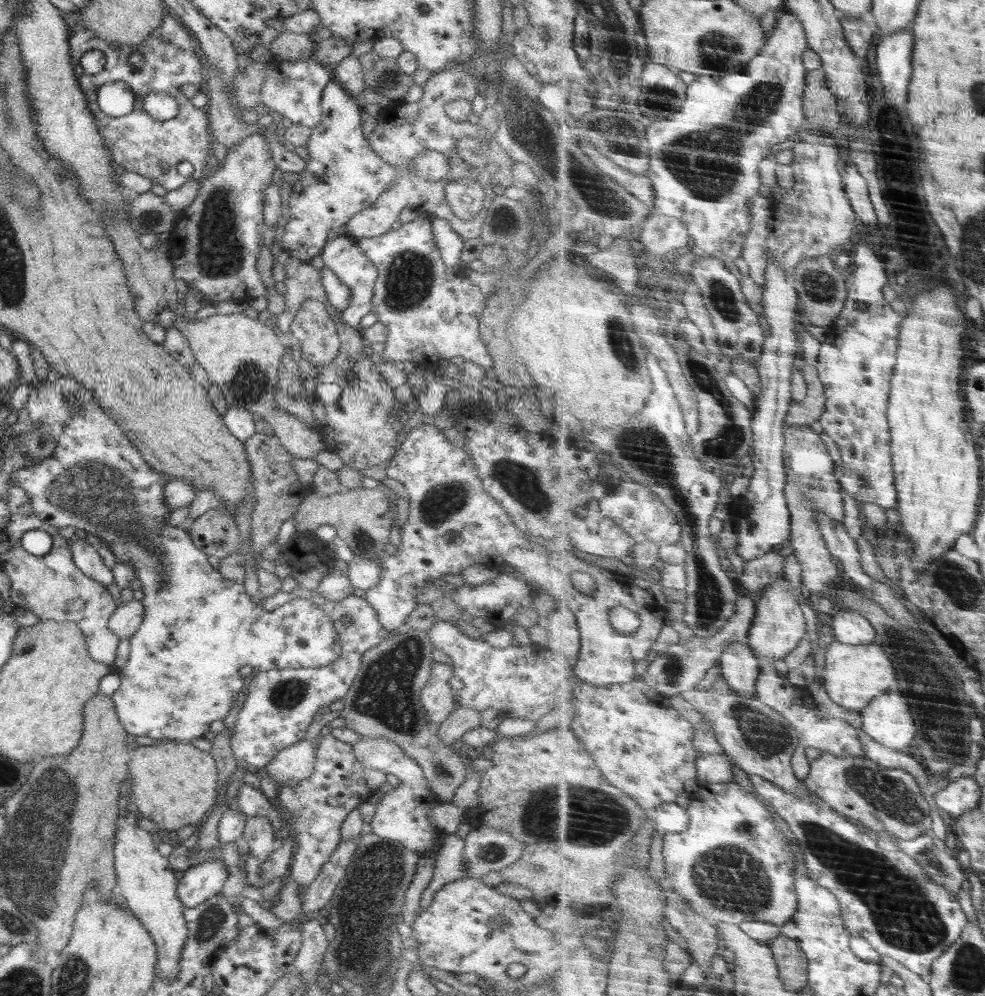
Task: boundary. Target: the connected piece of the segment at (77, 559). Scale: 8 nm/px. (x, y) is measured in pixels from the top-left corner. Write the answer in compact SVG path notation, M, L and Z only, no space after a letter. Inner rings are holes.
M82 534L80 539L70 546L74 565L88 578L104 586L110 585L114 580L113 571L104 565L104 560L99 555L100 551L95 547L96 542Z

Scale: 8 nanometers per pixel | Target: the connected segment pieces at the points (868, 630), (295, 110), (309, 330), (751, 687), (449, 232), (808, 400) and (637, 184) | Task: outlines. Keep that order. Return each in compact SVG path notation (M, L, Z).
M857 610L835 611L830 618L834 621L837 640L846 644L871 645L879 636L878 630L872 622Z
M272 56L268 62L256 62L239 70L234 78L234 95L242 112L256 109L262 104L275 113L277 118L287 118L293 124L313 129L322 124L322 92L332 82L331 74L314 59L281 61Z
M312 298L300 305L290 331L298 339L304 361L315 368L330 365L341 345L335 322L326 307Z
M747 641L732 643L720 662L728 684L740 698L758 698L761 662Z
M431 217L430 226L444 264L450 268L460 268L462 266L460 252L464 246L463 238L452 230L446 220Z
M800 364L800 367L808 384L808 396L800 403L794 402L792 410L788 413L788 424L792 426L818 422L826 412L829 399L819 369L804 364Z
M582 144L584 152L588 152L588 156L592 156L592 160L606 170L614 180L624 185L632 194L641 198L644 202L652 205L653 200L657 197L654 190L654 183L648 175L637 173L616 164L612 159L606 158L604 154L600 154L600 150L594 144Z

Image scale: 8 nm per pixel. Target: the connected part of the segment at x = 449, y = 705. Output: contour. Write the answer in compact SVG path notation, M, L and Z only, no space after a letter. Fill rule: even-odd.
M433 661L430 678L421 691L422 705L432 724L444 722L458 706L456 692L448 684L452 676L453 668L449 663Z

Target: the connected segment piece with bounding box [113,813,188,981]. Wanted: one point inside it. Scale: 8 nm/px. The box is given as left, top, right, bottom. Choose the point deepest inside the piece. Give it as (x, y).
(144, 878)

